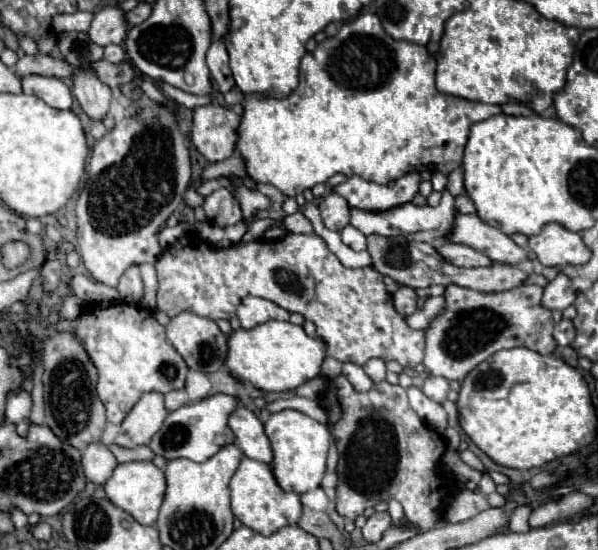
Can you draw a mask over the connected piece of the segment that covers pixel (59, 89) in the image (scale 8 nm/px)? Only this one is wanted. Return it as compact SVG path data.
M29 75L29 77L21 77L21 85L23 85L23 93L37 95L55 109L71 109L71 103L73 103L71 91L57 77Z

